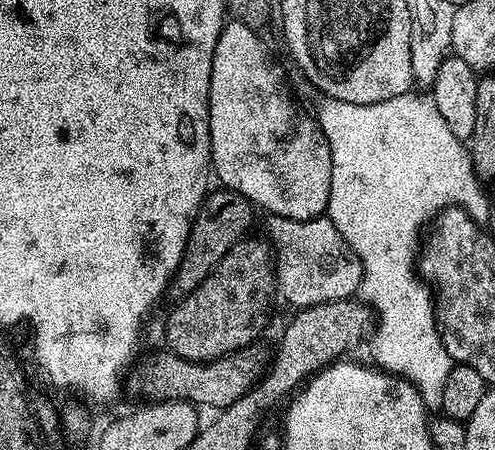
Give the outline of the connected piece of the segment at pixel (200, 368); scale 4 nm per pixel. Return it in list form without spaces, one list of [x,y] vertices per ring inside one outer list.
[[[252,343],[215,361],[205,363],[187,361],[163,350],[144,364],[139,376],[139,388],[149,400],[188,401],[195,406],[203,404],[215,408],[214,410],[222,410],[239,400],[263,376],[269,364],[269,356],[260,348],[258,343]]]

